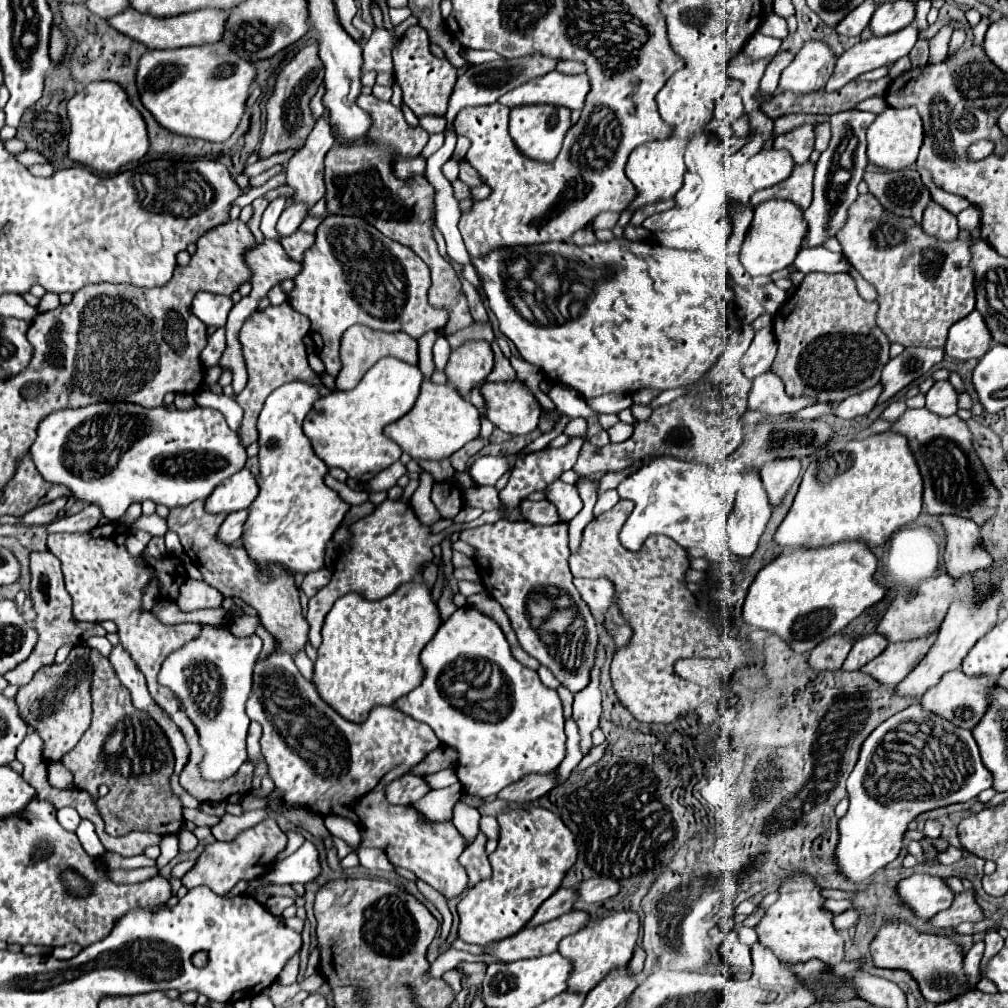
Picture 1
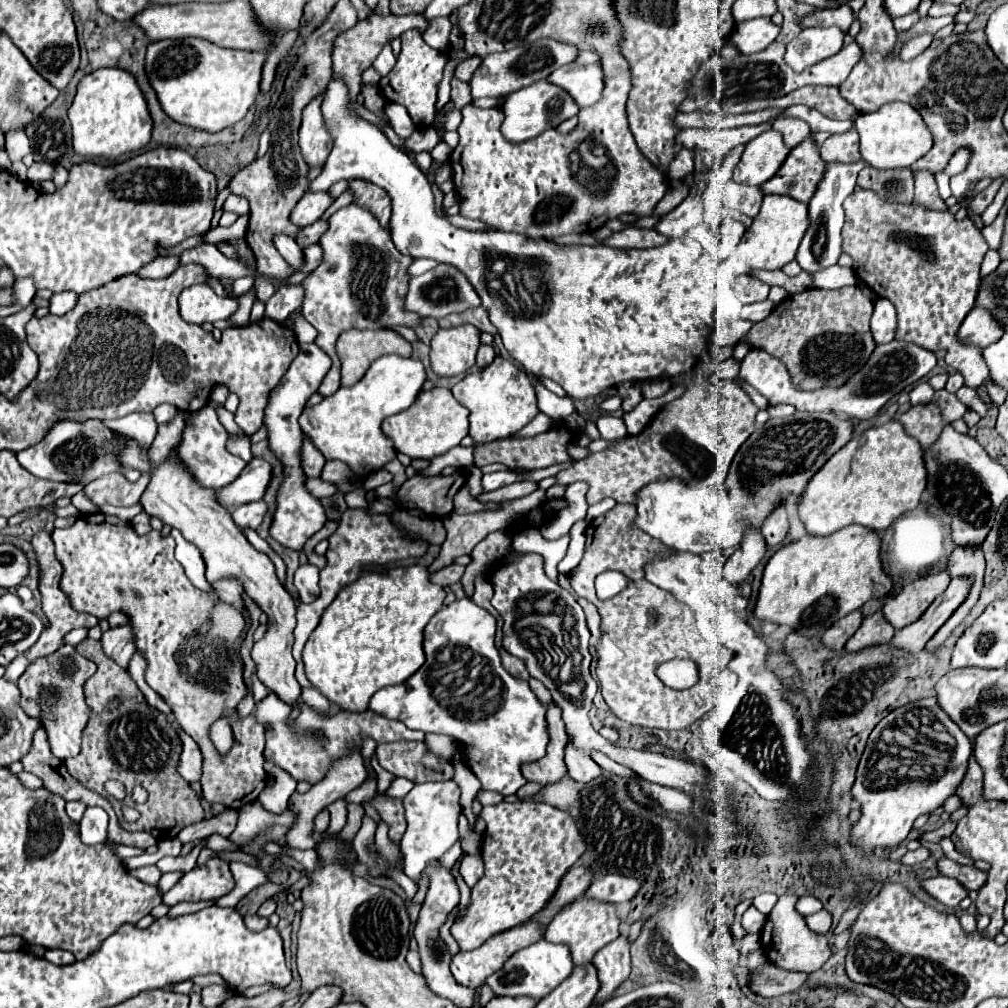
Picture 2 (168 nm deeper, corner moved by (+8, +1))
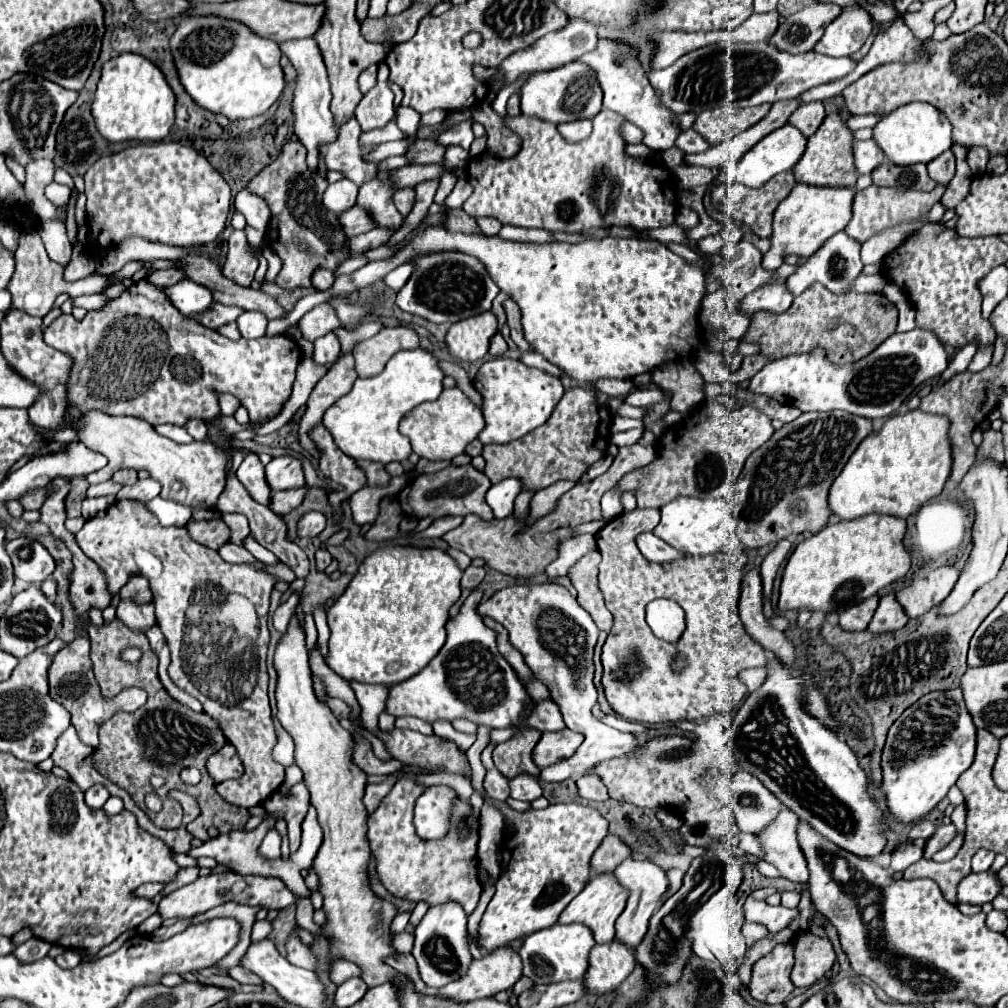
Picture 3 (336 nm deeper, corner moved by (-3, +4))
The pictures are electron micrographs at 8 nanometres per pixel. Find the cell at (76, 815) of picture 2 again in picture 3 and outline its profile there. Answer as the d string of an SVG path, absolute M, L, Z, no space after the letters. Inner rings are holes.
M100 784L92 786L90 790L86 790L84 796L86 796L86 804L88 804L90 808L94 808L94 810L100 810L100 808L106 804L106 800L110 798L108 790L106 790L104 786L100 786Z

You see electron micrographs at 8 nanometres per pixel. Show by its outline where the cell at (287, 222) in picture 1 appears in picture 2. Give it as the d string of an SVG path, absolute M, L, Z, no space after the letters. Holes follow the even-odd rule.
M317 191L307 193L291 213L291 223L299 223L299 227L307 227L309 223L315 223L323 217L323 213L333 205L335 197L329 195L329 191Z

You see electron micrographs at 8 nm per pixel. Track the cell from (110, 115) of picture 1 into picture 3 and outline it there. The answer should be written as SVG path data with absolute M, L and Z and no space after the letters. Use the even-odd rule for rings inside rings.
M120 54L116 58L110 58L102 66L102 76L94 94L92 102L92 116L98 126L98 132L102 134L104 140L108 142L130 142L130 140L140 140L140 142L160 142L162 138L168 136L172 124L174 124L174 92L166 84L164 74L160 68L156 68L150 60L146 60L140 54Z

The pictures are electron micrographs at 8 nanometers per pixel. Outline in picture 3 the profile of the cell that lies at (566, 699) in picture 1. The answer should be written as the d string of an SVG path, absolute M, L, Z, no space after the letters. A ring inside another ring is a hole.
M570 728L558 732L544 732L534 748L534 764L542 770L556 764L558 760L566 760L578 750L582 742L582 734L572 732Z

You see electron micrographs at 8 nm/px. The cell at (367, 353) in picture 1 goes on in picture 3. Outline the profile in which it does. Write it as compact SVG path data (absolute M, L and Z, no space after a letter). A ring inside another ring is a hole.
M382 328L376 336L362 340L354 346L352 354L356 360L356 372L360 378L372 378L380 374L386 362L400 350L418 348L418 334L412 328Z

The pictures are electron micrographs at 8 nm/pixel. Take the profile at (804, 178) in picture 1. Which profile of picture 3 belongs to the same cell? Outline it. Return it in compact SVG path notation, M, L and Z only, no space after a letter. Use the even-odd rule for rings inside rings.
M830 112L822 126L808 138L806 152L802 154L802 160L794 166L794 178L800 184L810 184L810 186L844 186L852 188L856 184L856 168L852 160L852 132L846 128L844 120L836 112Z

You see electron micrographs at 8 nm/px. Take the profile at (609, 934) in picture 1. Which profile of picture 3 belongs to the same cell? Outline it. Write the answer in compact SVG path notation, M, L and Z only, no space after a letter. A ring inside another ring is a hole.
M598 874L594 876L586 888L566 906L566 912L558 918L558 924L586 924L594 932L596 944L608 944L614 938L614 922L622 914L626 906L628 892L614 880L612 874Z

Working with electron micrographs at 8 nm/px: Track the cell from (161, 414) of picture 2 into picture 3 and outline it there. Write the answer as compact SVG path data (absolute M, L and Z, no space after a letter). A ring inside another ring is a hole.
M190 418L190 420L186 422L186 430L188 430L188 434L190 434L194 440L204 440L204 436L206 436L206 432L208 432L206 424L204 424L202 420L196 420L196 418Z

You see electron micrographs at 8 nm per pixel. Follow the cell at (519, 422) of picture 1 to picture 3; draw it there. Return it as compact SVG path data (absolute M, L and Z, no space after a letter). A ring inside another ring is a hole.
M512 358L484 362L474 378L474 388L482 396L482 414L486 420L484 430L478 434L482 444L506 444L542 426L564 394L560 380Z

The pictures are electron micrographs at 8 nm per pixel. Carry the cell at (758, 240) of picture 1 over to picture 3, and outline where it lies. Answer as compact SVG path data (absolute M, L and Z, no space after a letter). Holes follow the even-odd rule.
M796 184L790 196L786 196L786 200L782 200L782 204L778 204L774 212L770 250L762 258L762 268L776 270L778 266L784 264L784 256L788 254L796 254L800 258L814 254L832 234L846 228L852 216L852 198L854 198L852 188L820 188L820 186L816 188Z

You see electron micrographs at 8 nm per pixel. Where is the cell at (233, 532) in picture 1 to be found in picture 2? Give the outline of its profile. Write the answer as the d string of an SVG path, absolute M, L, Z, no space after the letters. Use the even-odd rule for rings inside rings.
M265 501L245 503L245 505L239 505L233 511L233 519L235 519L235 523L237 523L239 529L243 529L243 527L257 529L263 523L263 517L267 515L267 509L269 509L269 505Z

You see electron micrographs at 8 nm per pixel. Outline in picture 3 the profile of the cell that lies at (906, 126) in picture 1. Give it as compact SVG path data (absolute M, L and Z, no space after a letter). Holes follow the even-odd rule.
M912 102L906 106L898 106L888 116L884 116L872 128L872 132L874 132L872 134L874 142L882 148L886 158L898 166L910 166L918 162L928 164L930 160L950 150L952 146L952 138L950 138L952 126L948 118L942 112L938 112L932 104L926 104L926 102Z

